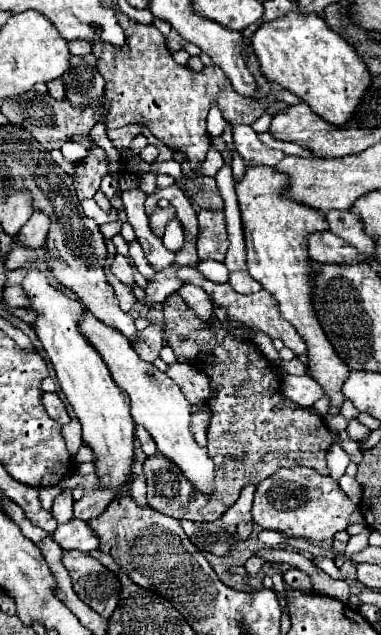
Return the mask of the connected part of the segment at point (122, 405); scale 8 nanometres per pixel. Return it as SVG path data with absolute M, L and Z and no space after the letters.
M47 245L35 247L35 253L41 253L41 257L29 261L23 265L25 279L23 279L23 291L29 299L29 309L37 311L33 329L55 367L59 385L71 403L75 415L79 417L83 425L83 443L93 449L95 453L95 467L97 475L101 477L99 487L113 487L117 495L123 495L123 481L131 473L133 463L133 433L135 423L129 413L129 397L123 389L117 387L113 381L109 369L105 367L103 357L97 353L97 349L87 341L87 337L81 333L81 315L87 311L81 299L73 299L65 293L65 289L59 289L49 283L47 271L39 269L39 263L45 263L45 253L49 253Z

